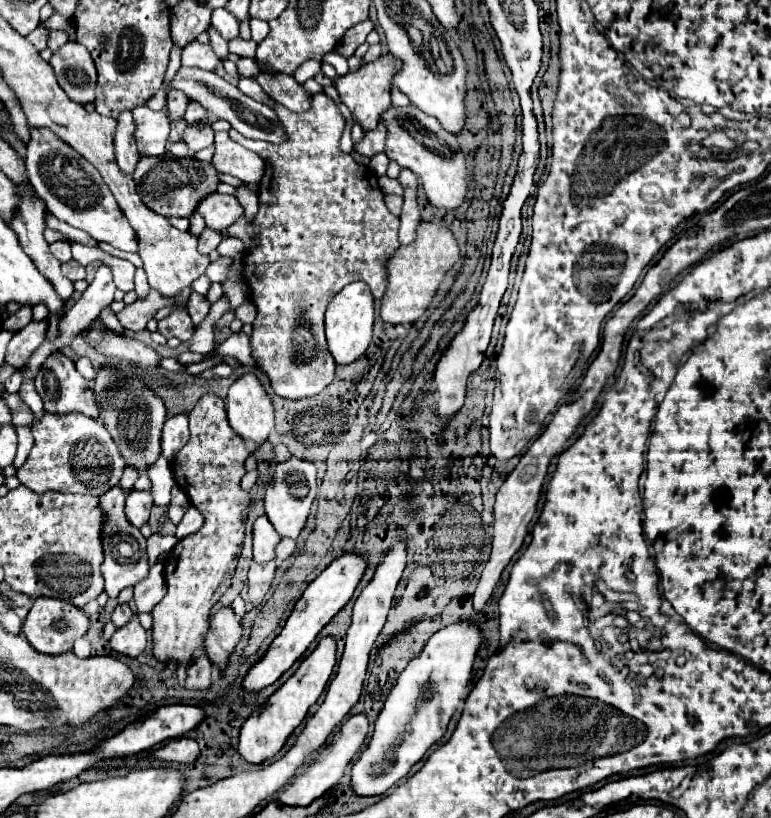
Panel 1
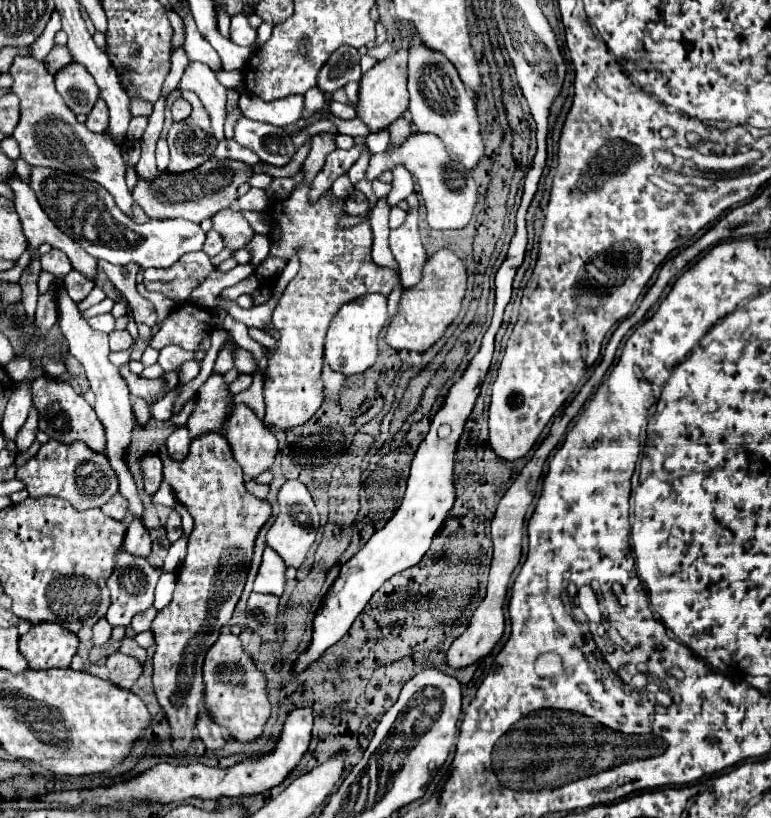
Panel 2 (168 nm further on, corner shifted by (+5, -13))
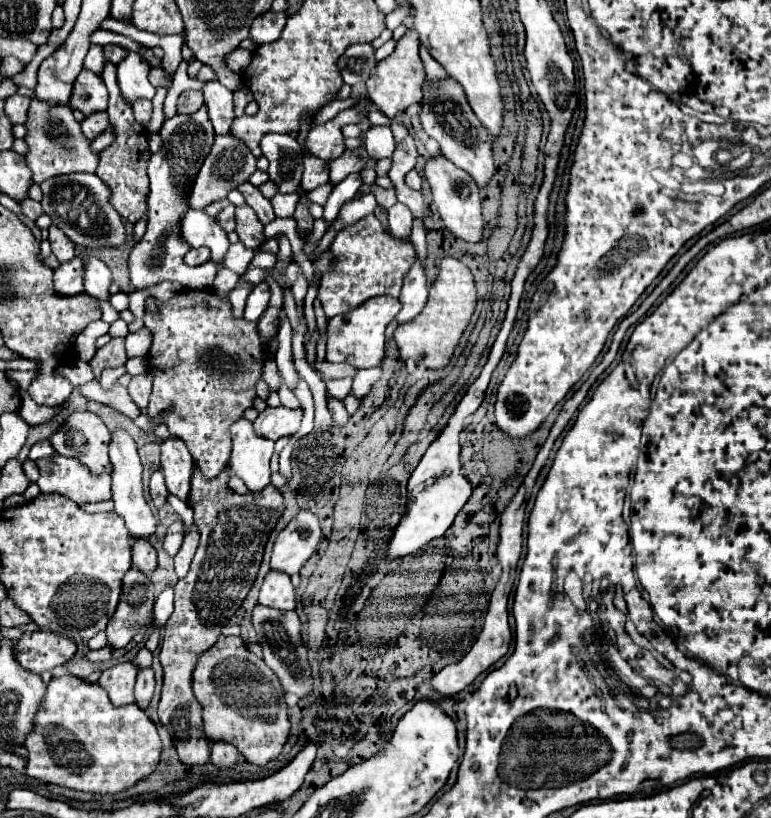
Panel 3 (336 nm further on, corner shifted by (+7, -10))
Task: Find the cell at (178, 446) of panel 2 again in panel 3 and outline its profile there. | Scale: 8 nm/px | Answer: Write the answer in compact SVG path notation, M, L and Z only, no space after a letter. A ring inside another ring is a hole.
M168 438L162 442L162 472L170 494L178 496L180 500L188 500L194 462L186 450L186 444L178 442L178 438Z

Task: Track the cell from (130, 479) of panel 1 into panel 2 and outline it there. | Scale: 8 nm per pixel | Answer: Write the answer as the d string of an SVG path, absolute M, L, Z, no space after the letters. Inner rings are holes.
M116 493L116 495L102 507L102 511L104 511L106 515L114 517L114 519L126 519L126 507L128 507L126 497L122 497L120 493Z

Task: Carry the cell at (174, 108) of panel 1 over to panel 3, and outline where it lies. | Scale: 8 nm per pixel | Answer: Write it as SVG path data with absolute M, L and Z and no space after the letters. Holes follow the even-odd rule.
M186 90L178 98L178 114L194 114L204 106L202 90Z

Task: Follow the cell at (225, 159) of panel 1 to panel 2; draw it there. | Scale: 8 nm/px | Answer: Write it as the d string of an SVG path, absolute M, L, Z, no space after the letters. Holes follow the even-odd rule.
M190 63L180 79L180 91L194 91L212 119L212 131L216 140L222 141L224 119L226 119L226 87L220 85L216 73L204 63Z

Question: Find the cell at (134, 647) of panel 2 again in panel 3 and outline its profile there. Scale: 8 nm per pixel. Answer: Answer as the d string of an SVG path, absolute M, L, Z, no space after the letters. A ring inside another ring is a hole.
M146 668L146 670L140 670L138 678L136 678L136 704L142 706L142 710L148 708L150 700L152 700L152 694L154 694L154 672L152 668Z

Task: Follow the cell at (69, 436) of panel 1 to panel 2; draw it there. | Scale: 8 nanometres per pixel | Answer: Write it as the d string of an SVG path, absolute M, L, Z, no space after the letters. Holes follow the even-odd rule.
M50 439L38 449L38 453L32 459L28 459L22 467L18 467L16 479L20 479L26 485L30 497L36 499L54 495L72 503L72 507L78 511L102 507L118 491L118 477L110 467L108 457L104 453L92 451L82 441L64 445L60 441Z

